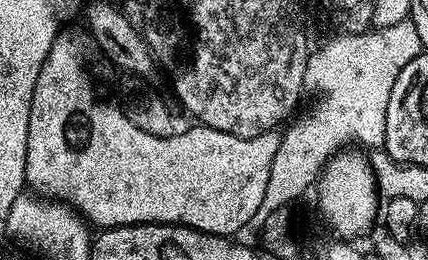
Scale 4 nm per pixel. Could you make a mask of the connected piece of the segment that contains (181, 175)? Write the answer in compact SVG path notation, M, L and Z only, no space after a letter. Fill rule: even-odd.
M84 31L58 32L47 58L39 70L38 81L35 82L34 96L30 104L30 124L27 126L27 152L25 166L26 185L36 195L69 205L75 212L80 212L81 219L88 222L94 229L122 228L128 224L184 224L187 228L194 228L207 234L216 236L236 237L255 218L259 206L263 206L263 198L267 194L267 182L271 178L271 162L275 162L275 153L281 145L281 132L274 130L264 132L248 140L239 138L235 134L223 134L223 130L209 128L205 124L197 124L186 130L178 131L176 136L155 138L155 134L147 134L147 130L139 130L131 118L122 110L116 99L109 97L109 88L105 85L105 76L97 65L99 49Z

